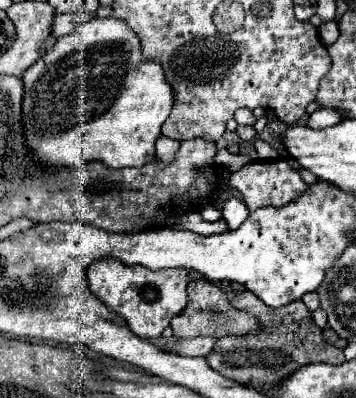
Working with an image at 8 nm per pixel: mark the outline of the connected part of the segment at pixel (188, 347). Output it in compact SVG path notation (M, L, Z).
M194 337L194 339L184 339L180 343L174 343L174 345L162 343L162 347L172 353L186 355L186 357L206 357L206 353L214 349L216 341L218 341L216 337Z

